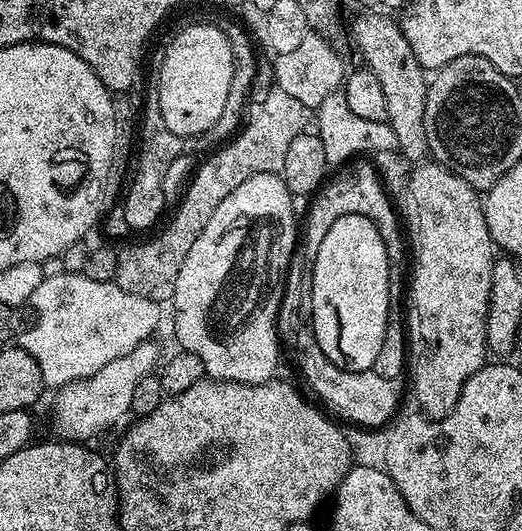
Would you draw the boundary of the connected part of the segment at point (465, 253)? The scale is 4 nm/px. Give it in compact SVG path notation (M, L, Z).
M419 163L411 170L405 200L405 233L409 238L409 284L405 289L406 348L409 350L409 375L415 388L415 401L426 416L444 417L457 403L465 383L489 357L485 323L489 291L497 250L485 223L480 190L465 183L453 171L438 163Z

